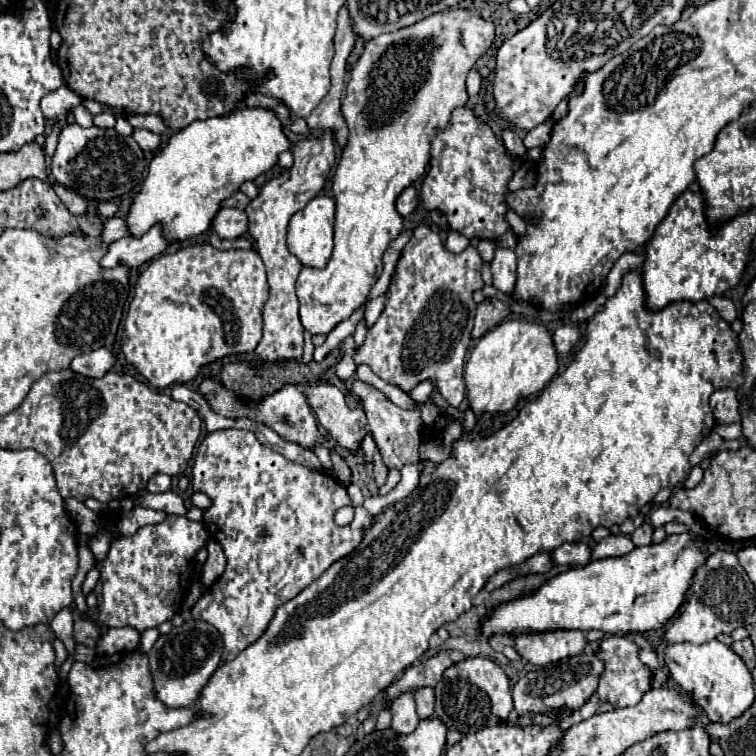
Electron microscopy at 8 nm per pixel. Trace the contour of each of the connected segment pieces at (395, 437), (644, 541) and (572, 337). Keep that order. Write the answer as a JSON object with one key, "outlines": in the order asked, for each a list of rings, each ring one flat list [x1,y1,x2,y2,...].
{"outlines":[[[355,380,351,386,351,392,359,398,359,402,367,414,369,430,373,434,373,440,375,440,387,468,403,468,405,464,419,462,419,444,421,444,421,434,423,434,423,420,421,420,419,408,403,410,403,408,395,406,381,390,377,390,373,384,367,384,363,380]],[[645,522,643,526,639,526,633,534,631,540,635,546,651,546,651,536,653,536,653,528,649,522]],[[563,324,563,326,555,328,555,332,551,334,551,340,553,340,553,346,555,346,557,356,563,356,579,340,579,328,577,326,571,326,571,324]]]}

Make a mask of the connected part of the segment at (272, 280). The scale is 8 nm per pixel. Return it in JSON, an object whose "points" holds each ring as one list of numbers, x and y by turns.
{"points":[[325,130,321,138,301,140,293,148,295,164,283,172,281,176,265,182,259,190,259,196,245,208,249,216,249,240,255,244,255,250,265,262,267,282,269,282,269,298,263,306,263,338,255,348,255,356,261,362,281,362,281,360,299,360,303,356,303,326,299,320,299,302,295,296,295,280,301,270,301,260,293,256,287,248,287,224,295,212,305,208,309,200,313,200,325,178,335,164,333,150,333,134]]}

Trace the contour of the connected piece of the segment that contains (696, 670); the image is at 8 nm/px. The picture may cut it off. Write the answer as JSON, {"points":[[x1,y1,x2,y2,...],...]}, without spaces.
{"points":[[719,640,705,642,695,646,691,642,669,644,665,650,665,666,669,668,671,678,693,696,693,702,701,708,703,716,711,722,729,724,739,718,755,702,755,682,753,674,745,662]]}

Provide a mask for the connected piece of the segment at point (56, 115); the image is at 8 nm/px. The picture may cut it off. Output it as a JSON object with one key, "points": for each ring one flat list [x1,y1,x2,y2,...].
{"points":[[61,86,43,96,41,110,43,110,43,116,53,116,53,120,59,120,59,118,65,118,67,110,77,104,81,104,81,96,73,94,73,90,69,90,67,86]]}

